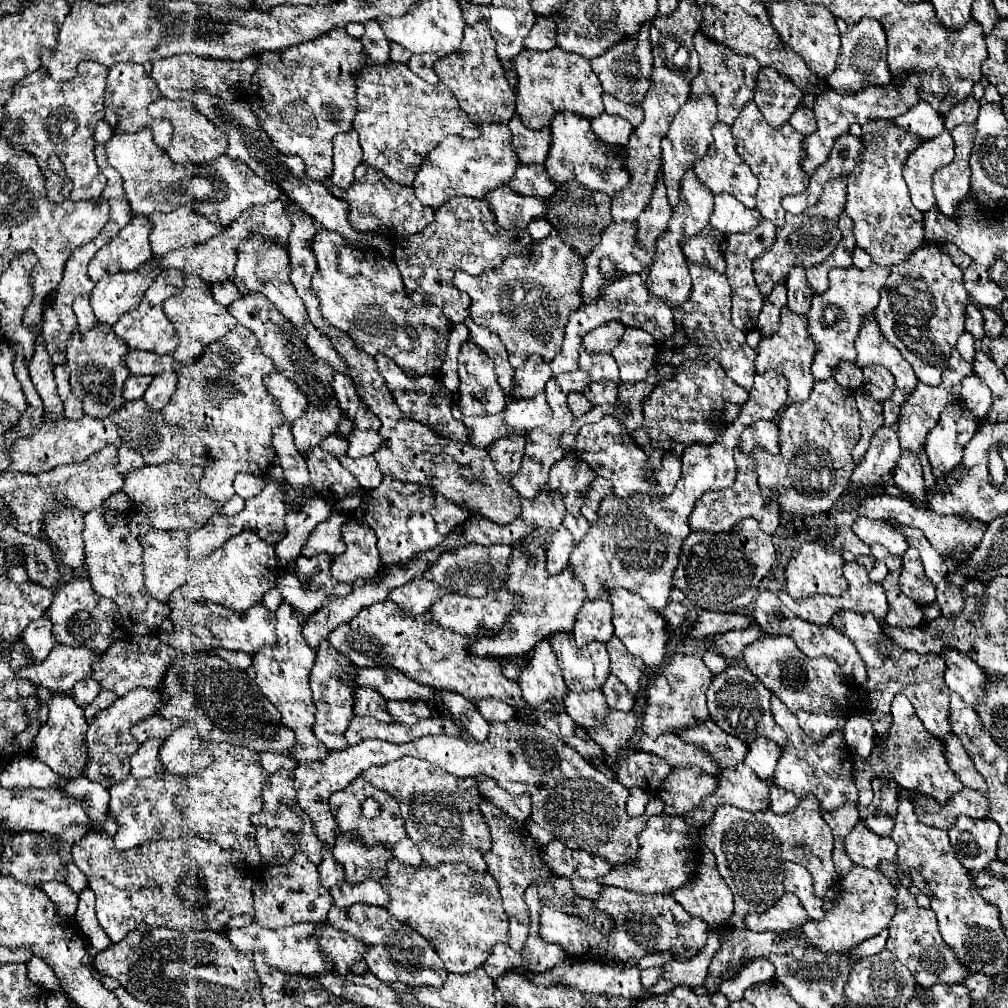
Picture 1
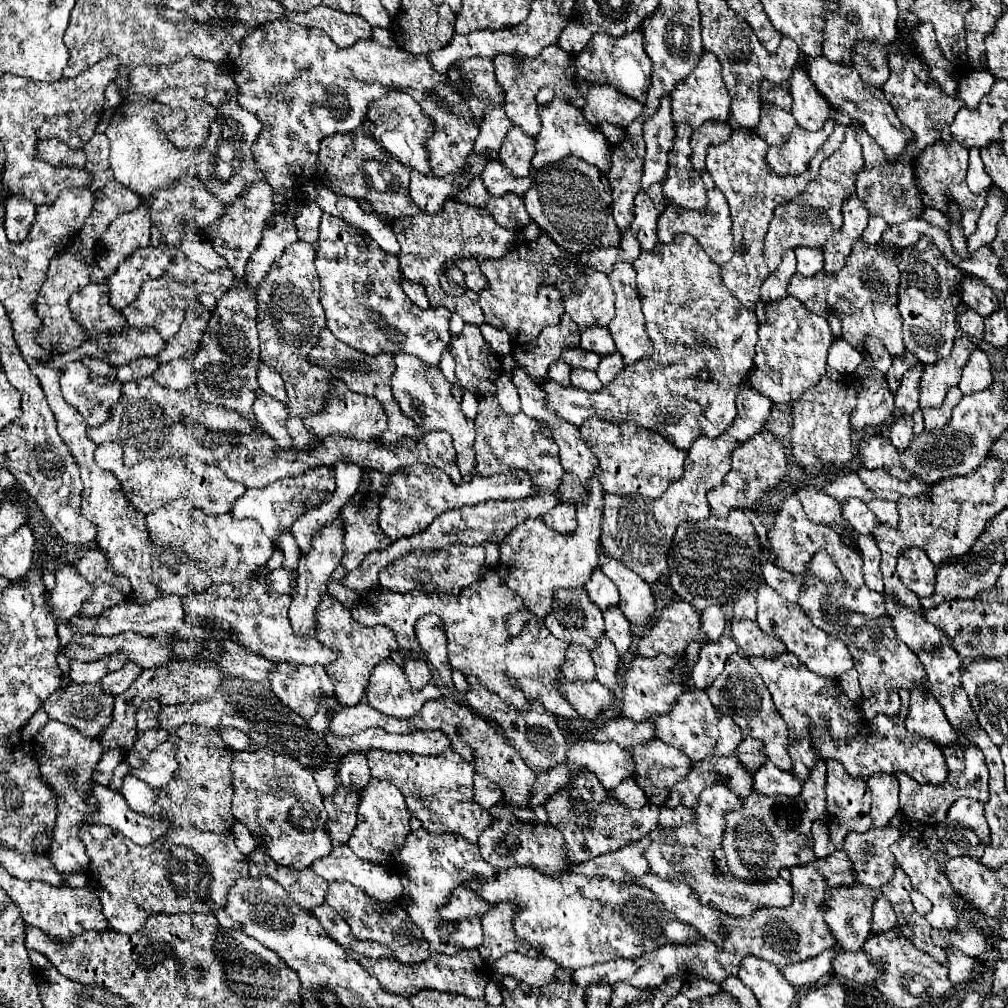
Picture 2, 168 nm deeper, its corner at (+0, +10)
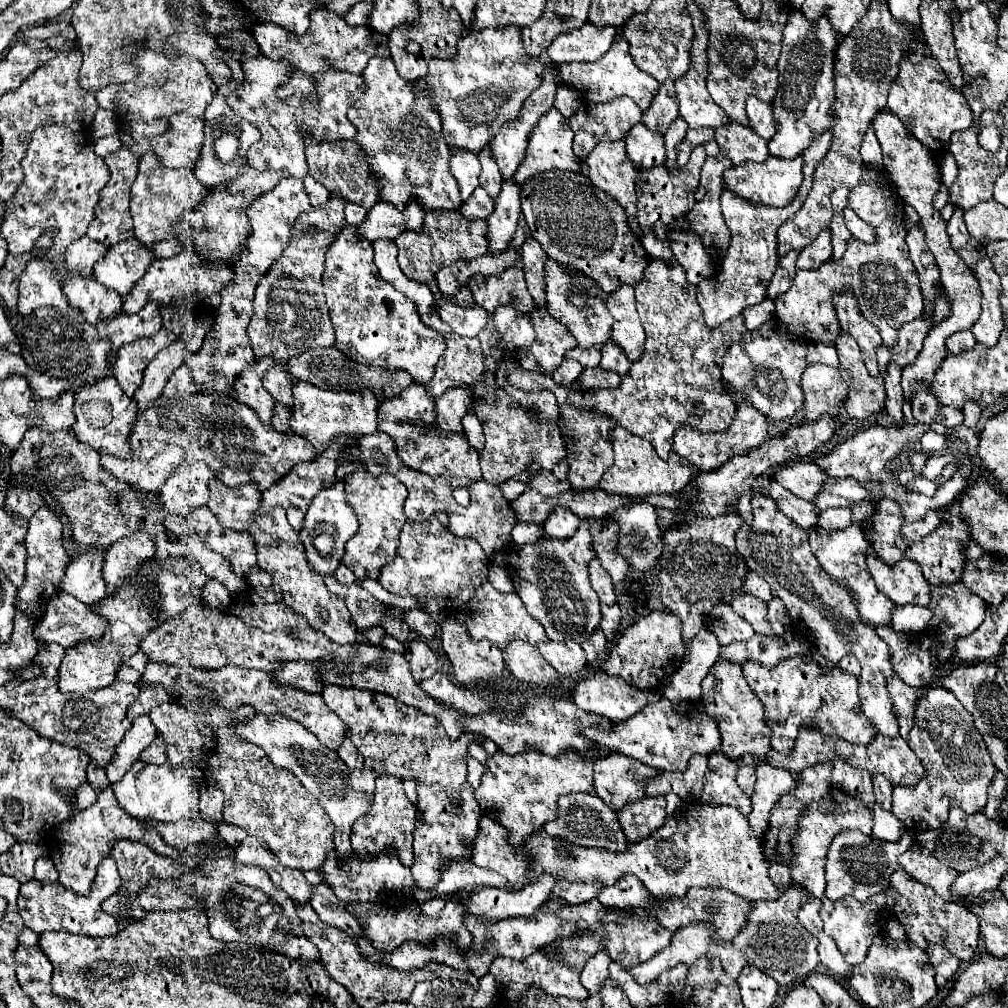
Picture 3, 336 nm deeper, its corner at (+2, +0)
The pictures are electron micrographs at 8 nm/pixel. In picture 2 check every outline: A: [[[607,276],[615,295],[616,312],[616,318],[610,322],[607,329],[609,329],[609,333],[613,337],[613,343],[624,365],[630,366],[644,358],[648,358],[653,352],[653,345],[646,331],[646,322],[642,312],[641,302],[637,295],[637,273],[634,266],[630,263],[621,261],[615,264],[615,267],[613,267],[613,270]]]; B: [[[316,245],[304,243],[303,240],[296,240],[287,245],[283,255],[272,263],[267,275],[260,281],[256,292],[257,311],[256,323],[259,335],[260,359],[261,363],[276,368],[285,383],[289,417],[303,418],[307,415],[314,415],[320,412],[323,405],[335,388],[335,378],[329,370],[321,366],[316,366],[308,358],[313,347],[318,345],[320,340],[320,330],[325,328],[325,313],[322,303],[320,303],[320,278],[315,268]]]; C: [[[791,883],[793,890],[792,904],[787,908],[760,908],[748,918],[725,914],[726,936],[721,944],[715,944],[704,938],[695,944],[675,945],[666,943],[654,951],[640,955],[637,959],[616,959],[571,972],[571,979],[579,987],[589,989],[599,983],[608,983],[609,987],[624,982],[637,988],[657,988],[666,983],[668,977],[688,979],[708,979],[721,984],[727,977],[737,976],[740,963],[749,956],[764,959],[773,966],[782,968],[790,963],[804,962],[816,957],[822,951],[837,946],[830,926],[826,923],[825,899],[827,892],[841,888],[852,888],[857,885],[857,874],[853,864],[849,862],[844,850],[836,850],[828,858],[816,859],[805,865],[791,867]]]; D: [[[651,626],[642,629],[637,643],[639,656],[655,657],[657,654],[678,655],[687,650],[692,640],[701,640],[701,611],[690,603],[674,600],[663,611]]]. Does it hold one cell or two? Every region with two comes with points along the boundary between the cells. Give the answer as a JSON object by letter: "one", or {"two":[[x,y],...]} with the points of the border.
{"A":"one","B":"one","C":"one","D":"one"}

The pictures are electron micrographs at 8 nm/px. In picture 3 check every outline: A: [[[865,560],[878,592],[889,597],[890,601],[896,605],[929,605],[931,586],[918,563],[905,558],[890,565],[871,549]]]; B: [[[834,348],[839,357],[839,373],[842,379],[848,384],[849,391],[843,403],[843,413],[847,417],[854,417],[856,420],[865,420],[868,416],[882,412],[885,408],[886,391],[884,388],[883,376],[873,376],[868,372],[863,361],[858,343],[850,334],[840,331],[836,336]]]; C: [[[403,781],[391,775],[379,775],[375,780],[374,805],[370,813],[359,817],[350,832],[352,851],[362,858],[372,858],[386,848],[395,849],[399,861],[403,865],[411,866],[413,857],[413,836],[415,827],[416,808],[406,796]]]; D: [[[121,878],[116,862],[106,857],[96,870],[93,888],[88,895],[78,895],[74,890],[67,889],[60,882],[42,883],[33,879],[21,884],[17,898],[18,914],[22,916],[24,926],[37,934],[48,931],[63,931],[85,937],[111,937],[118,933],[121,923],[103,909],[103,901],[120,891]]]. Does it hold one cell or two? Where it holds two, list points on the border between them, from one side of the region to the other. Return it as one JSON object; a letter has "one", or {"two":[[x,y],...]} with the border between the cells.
{"A":"one","B":"one","C":"one","D":"one"}

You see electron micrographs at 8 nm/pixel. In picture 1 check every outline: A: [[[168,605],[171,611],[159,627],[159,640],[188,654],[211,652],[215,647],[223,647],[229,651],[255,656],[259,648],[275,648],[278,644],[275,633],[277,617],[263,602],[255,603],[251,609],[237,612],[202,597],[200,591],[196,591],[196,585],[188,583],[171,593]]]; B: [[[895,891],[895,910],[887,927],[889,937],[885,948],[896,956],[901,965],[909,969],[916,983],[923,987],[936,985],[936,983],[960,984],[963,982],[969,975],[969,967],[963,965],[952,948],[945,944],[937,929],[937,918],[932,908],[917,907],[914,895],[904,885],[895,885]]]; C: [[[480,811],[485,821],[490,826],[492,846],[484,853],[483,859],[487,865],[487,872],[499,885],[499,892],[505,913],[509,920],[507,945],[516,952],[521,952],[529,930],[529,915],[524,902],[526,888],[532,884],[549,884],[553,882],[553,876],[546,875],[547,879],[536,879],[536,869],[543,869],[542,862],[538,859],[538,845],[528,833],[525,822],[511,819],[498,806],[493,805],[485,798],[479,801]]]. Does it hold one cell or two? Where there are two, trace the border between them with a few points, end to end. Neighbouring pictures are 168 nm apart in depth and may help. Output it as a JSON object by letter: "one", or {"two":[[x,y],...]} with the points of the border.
{"A":"one","B":"one","C":"one"}

